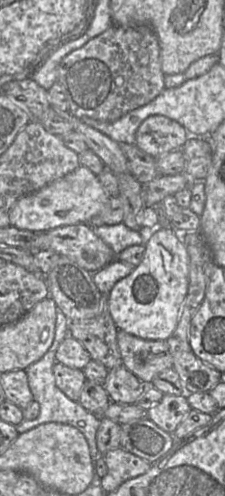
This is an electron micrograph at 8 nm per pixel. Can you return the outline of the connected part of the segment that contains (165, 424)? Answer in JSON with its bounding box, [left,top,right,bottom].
[146,394,190,434]

